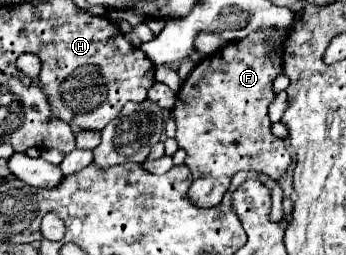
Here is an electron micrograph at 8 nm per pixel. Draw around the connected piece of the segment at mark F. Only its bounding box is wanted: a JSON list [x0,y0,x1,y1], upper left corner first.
[173,17,301,207]

